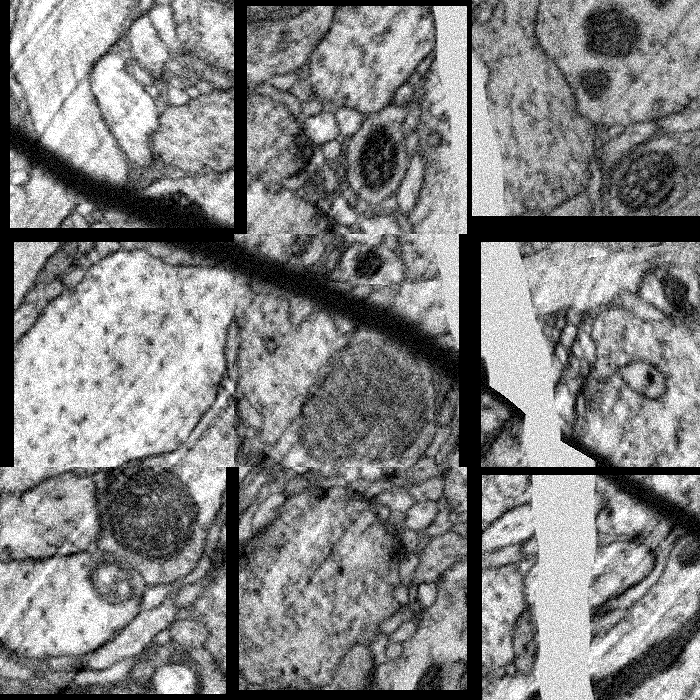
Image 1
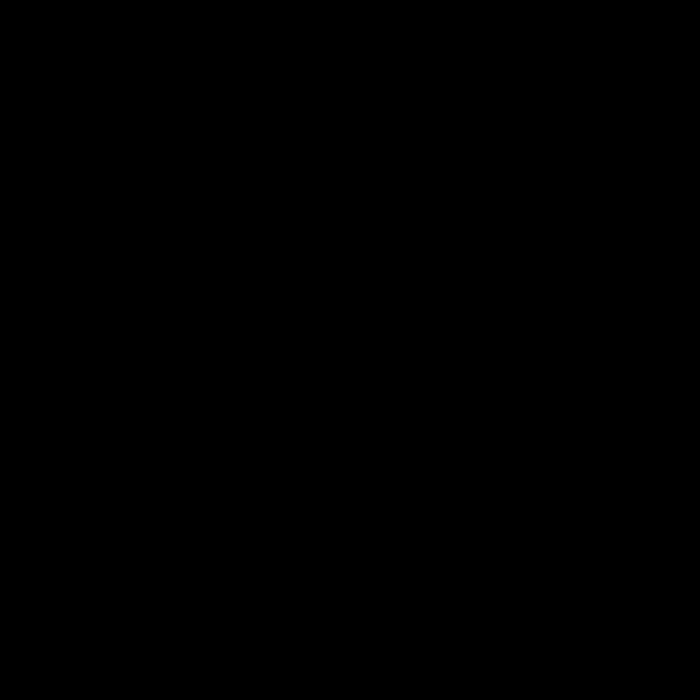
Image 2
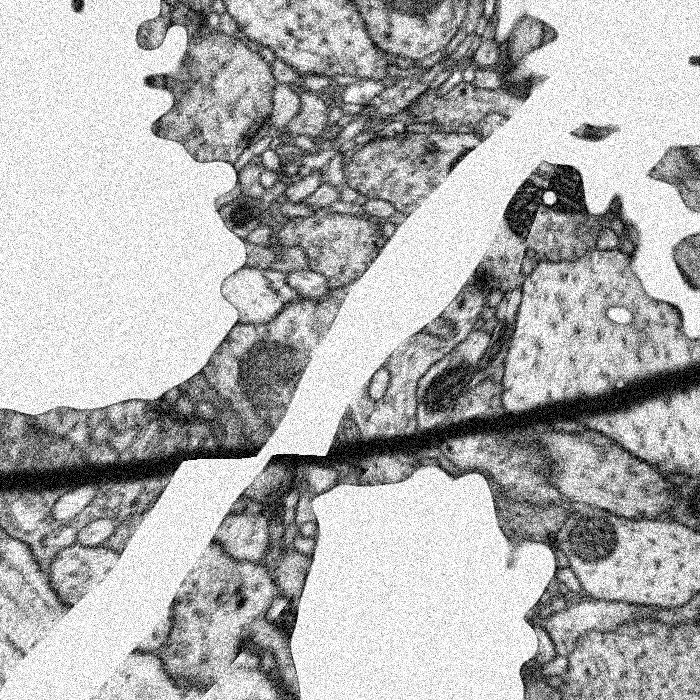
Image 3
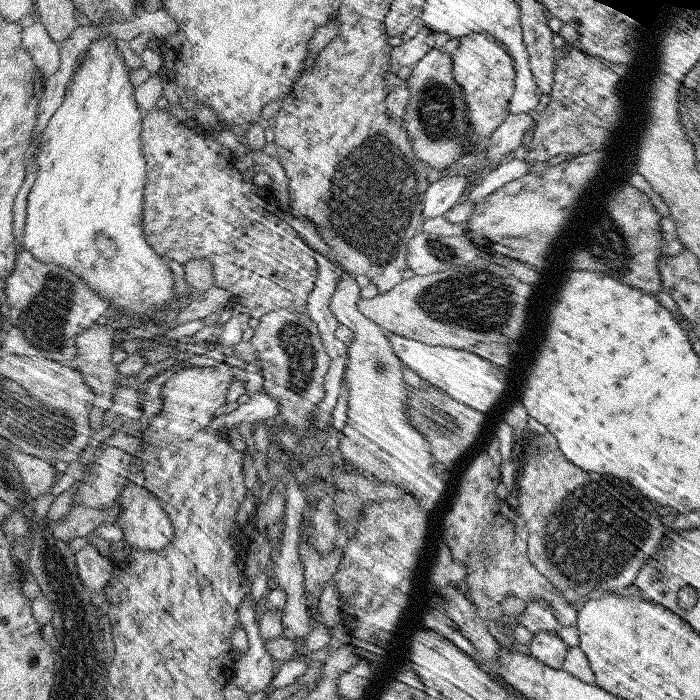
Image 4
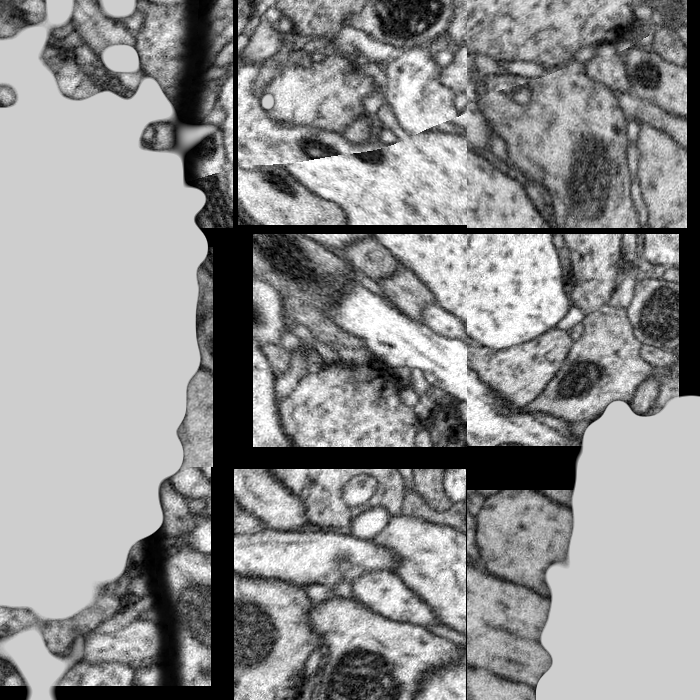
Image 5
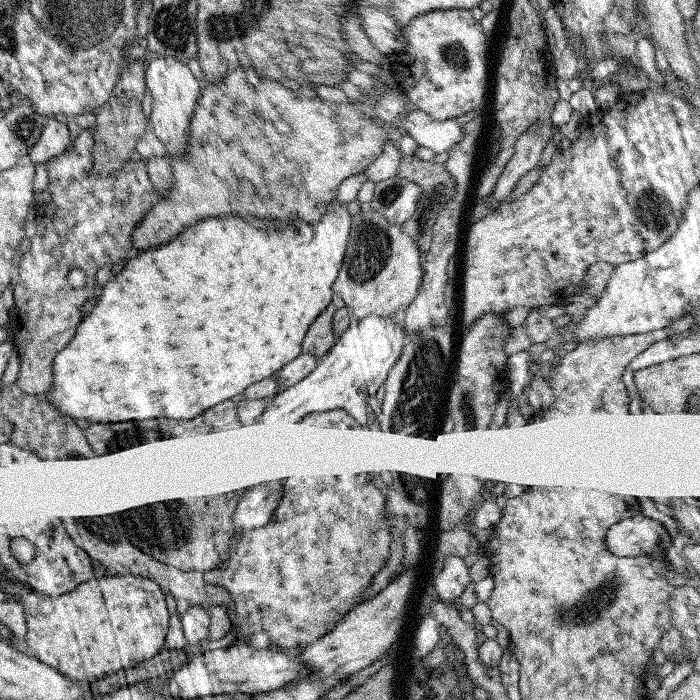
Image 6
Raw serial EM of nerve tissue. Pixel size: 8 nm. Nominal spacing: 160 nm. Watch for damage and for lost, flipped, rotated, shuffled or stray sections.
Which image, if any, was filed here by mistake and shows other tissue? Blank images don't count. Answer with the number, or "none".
none

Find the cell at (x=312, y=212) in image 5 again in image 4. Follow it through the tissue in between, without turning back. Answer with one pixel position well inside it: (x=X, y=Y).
(x=441, y=311)

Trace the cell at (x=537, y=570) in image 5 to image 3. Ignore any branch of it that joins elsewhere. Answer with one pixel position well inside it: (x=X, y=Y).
(x=658, y=563)

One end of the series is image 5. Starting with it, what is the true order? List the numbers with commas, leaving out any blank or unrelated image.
5, 6, 4, 1, 3

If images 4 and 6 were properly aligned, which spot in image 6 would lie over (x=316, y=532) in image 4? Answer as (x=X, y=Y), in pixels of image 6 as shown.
(x=450, y=542)

